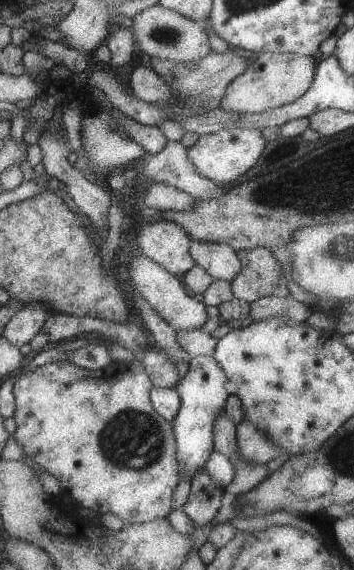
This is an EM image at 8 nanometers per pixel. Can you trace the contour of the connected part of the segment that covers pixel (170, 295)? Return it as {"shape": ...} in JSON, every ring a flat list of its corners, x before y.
{"shape":[[136,250,128,265,129,276,134,291,138,292,148,305,175,331,200,328,208,318,205,305,198,297,188,297,180,277,168,273,160,264,152,261]]}

